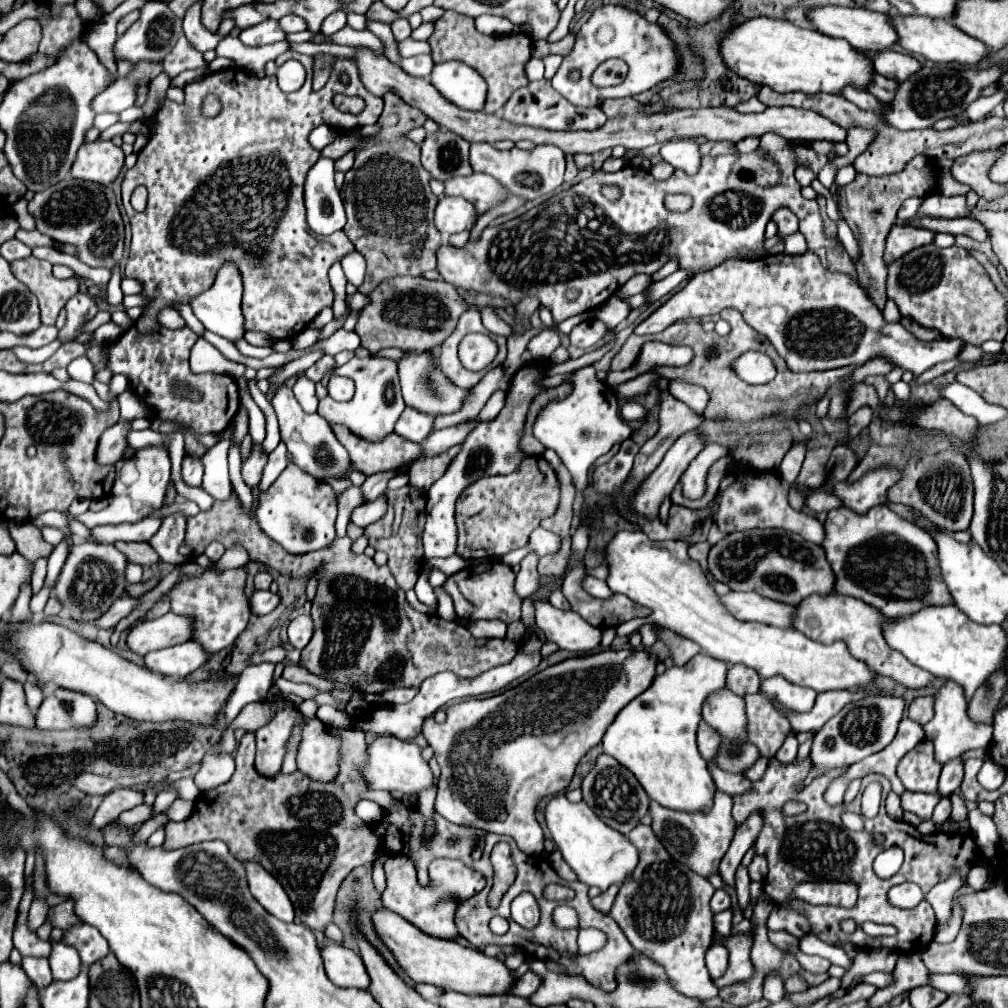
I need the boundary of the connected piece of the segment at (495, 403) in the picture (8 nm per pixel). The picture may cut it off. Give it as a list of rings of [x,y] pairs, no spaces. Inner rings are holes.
[[[494,392],[492,396],[490,396],[490,400],[486,402],[486,406],[480,410],[480,414],[476,416],[476,420],[480,420],[480,422],[486,422],[486,420],[494,420],[498,414],[500,414],[500,410],[504,408],[504,402],[506,402],[506,392]]]

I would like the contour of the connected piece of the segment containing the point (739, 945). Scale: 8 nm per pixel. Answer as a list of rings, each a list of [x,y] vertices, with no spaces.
[[[716,934],[714,942],[724,944],[730,952],[730,966],[728,966],[726,974],[720,980],[716,980],[718,988],[752,978],[754,966],[750,962],[750,948],[752,948],[752,936],[750,934],[732,934],[728,938],[720,938]]]

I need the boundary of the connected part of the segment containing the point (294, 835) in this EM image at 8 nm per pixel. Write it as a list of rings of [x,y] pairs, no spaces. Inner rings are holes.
[[[330,728],[330,732],[342,742],[338,762],[340,770],[330,782],[316,782],[300,770],[292,774],[278,772],[272,778],[258,774],[254,770],[256,736],[254,732],[246,732],[236,750],[236,772],[232,778],[214,790],[200,792],[190,818],[166,824],[164,848],[184,848],[222,840],[238,860],[270,862],[264,866],[286,890],[294,904],[296,918],[310,930],[324,932],[324,928],[332,924],[340,882],[352,868],[372,864],[380,854],[380,840],[372,834],[370,826],[354,814],[354,806],[360,800],[358,794],[366,792],[358,774],[366,752],[364,732],[354,728]],[[264,832],[276,836],[276,868],[272,864],[274,838],[268,840]]]

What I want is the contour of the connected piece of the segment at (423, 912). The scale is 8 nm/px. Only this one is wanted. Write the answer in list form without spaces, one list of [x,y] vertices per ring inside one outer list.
[[[390,856],[384,864],[388,886],[386,892],[382,894],[382,904],[384,908],[400,914],[404,920],[414,924],[428,936],[442,940],[456,940],[460,936],[454,924],[456,910],[464,900],[476,896],[486,886],[486,878],[478,870],[472,870],[458,860],[436,859],[435,867],[439,867],[439,881],[435,880],[435,884],[430,882],[428,886],[420,886],[416,880],[412,860],[408,860],[406,856]]]

